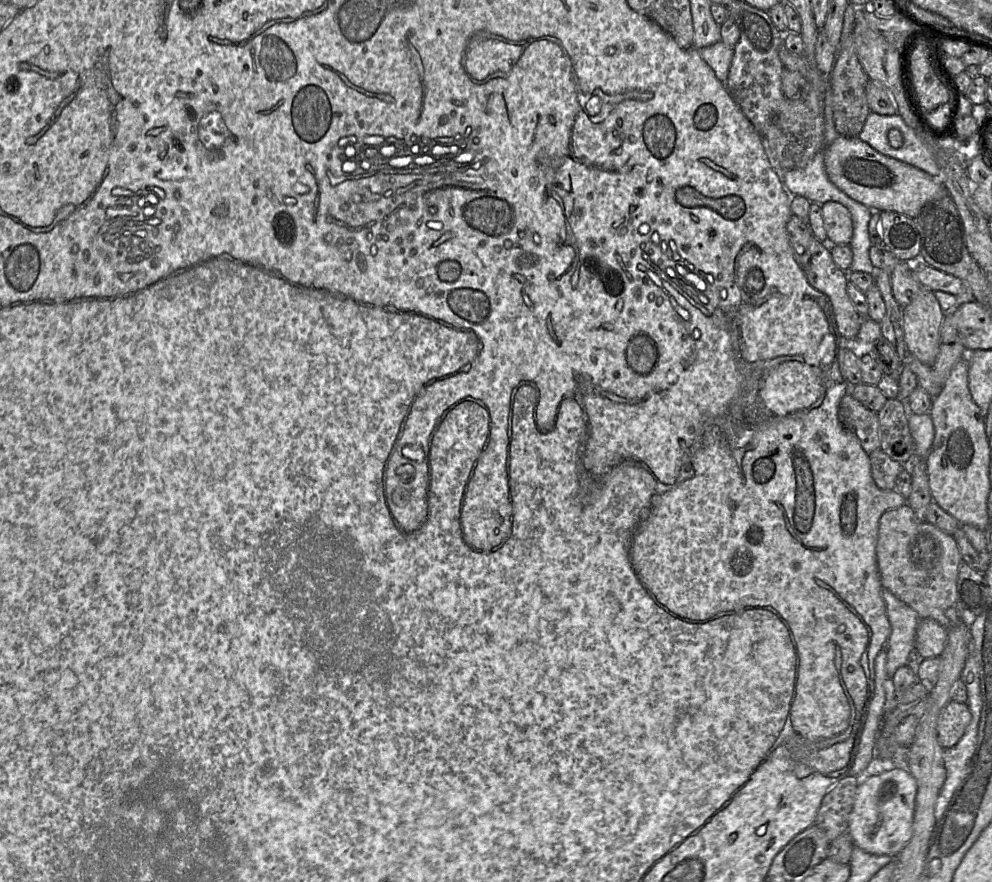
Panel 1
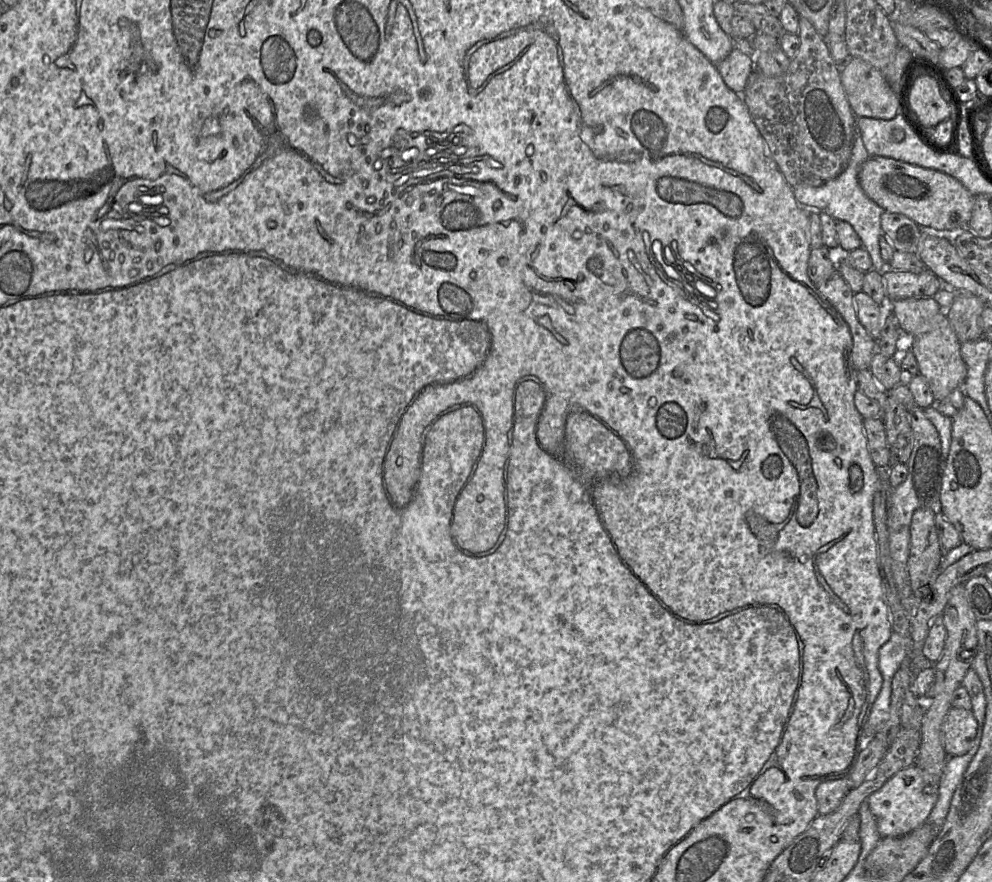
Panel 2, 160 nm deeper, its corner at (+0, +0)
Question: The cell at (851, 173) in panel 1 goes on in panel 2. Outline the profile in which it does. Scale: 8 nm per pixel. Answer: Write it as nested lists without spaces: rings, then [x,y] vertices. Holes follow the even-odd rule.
[[[871,156],[862,164],[858,180],[865,194],[884,211],[902,214],[921,228],[940,232],[968,229],[975,197],[950,175],[888,157]]]

